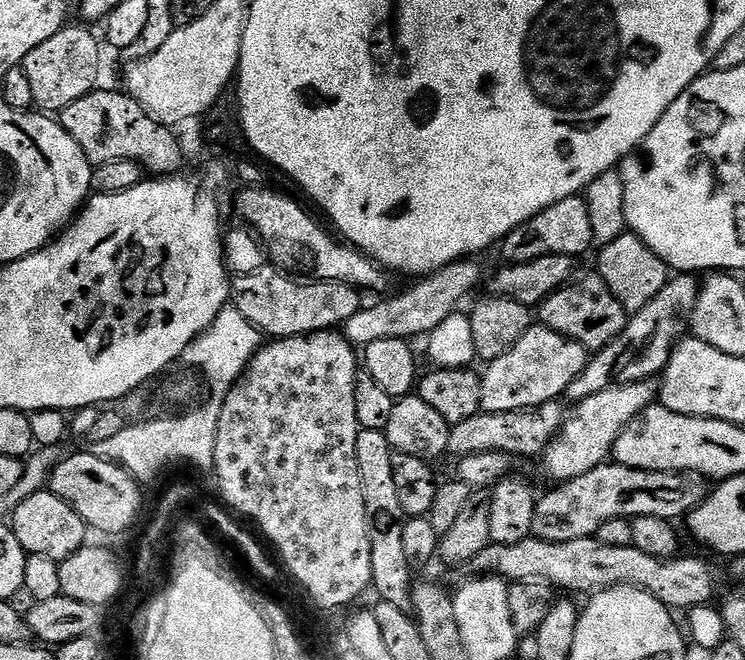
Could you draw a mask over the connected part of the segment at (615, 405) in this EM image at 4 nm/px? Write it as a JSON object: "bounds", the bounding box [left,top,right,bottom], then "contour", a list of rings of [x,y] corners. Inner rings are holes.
{"bounds":[542,379,659,480],"contour":[[[655,379],[609,388],[577,403],[570,418],[559,427],[557,436],[545,448],[542,461],[548,468],[564,468],[564,480],[573,480],[607,461],[622,430],[657,401],[659,383]]]}

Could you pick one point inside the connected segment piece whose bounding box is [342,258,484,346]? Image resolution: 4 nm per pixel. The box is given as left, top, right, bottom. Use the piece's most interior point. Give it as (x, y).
(421, 309)

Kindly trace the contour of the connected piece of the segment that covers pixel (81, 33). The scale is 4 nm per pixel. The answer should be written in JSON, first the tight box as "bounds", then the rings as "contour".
{"bounds":[22,26,102,114],"contour":[[[65,26],[54,38],[46,38],[42,46],[34,46],[26,54],[22,65],[30,90],[34,94],[34,105],[41,113],[59,114],[70,102],[78,102],[88,92],[97,87],[96,79],[100,76],[100,48],[102,44],[84,28]]]}

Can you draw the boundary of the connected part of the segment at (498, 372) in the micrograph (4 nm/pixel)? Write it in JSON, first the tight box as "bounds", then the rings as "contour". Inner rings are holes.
{"bounds":[482,326,590,412],"contour":[[[533,326],[502,358],[487,361],[482,382],[482,409],[486,412],[526,412],[540,410],[551,400],[561,399],[567,387],[583,374],[590,353],[576,340],[543,326]]]}

